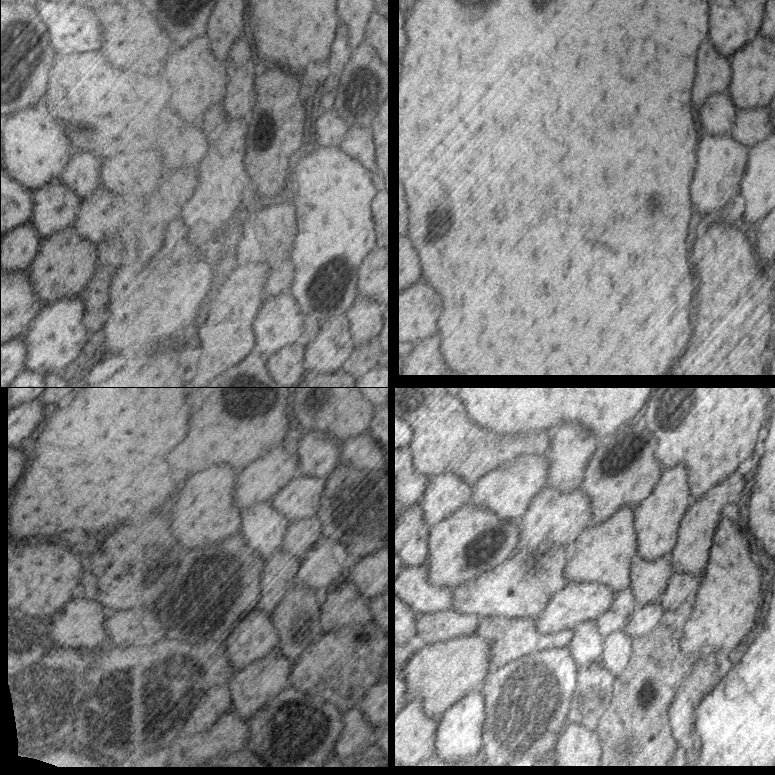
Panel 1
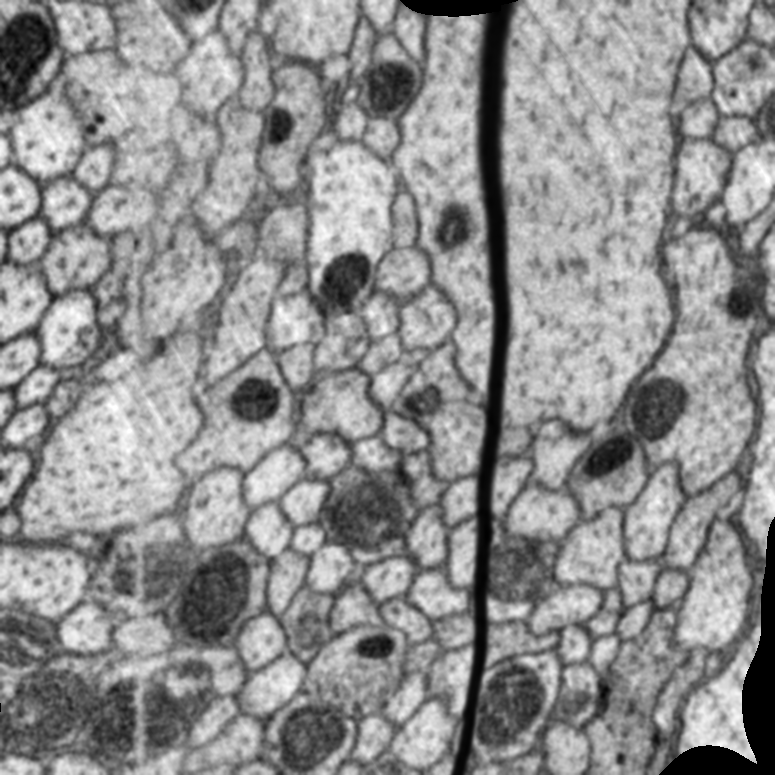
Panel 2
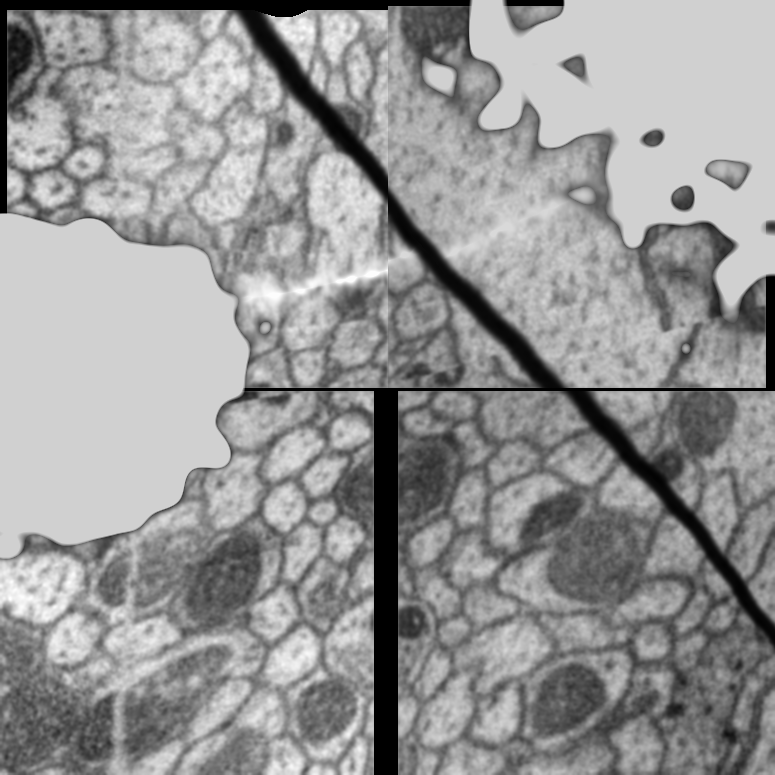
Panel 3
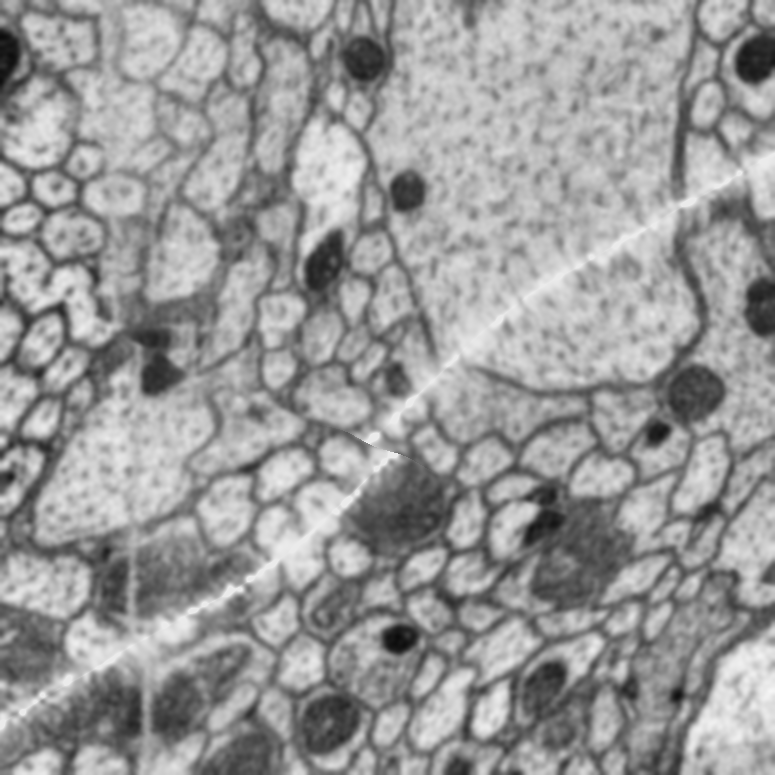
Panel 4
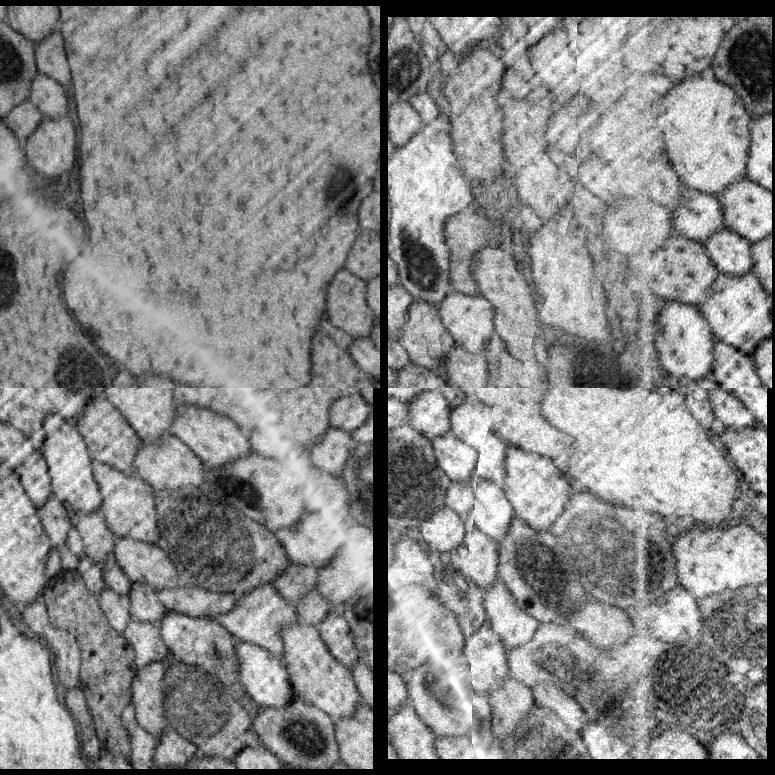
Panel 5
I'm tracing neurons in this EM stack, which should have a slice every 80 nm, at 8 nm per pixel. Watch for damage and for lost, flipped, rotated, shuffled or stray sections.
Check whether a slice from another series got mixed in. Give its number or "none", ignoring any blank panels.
none

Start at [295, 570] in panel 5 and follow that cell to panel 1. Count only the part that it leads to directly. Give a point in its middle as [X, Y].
[437, 628]

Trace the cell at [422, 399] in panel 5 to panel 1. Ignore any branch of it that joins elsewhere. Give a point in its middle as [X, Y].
[321, 453]

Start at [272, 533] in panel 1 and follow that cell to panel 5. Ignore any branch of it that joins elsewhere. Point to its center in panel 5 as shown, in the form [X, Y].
[488, 511]

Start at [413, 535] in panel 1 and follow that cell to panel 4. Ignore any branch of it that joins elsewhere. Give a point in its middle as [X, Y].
[471, 518]

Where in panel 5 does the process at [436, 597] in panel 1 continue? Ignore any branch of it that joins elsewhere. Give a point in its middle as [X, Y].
[311, 541]

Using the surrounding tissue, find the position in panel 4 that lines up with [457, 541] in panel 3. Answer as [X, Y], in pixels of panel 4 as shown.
[444, 570]

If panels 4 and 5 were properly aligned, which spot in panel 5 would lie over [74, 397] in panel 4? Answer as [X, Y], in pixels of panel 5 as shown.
[706, 397]

